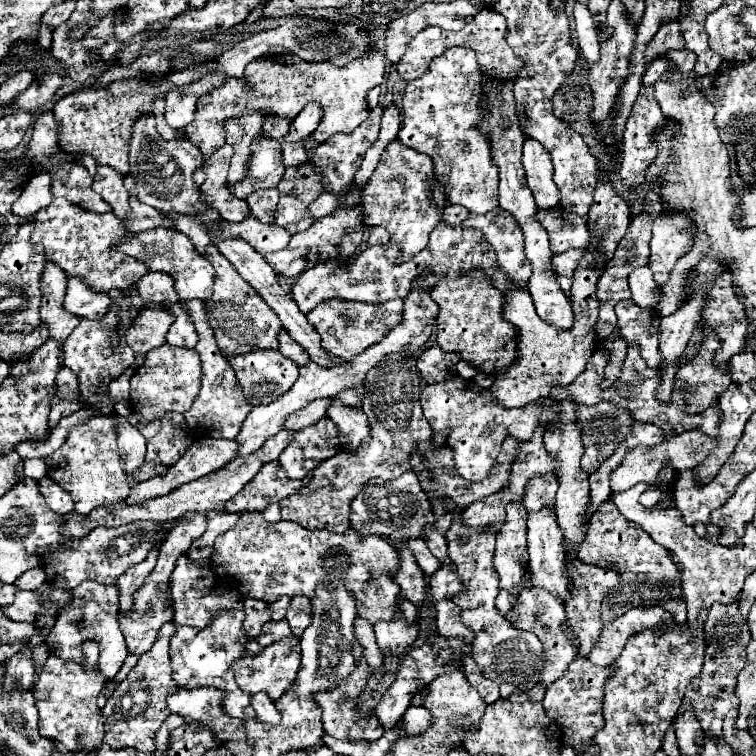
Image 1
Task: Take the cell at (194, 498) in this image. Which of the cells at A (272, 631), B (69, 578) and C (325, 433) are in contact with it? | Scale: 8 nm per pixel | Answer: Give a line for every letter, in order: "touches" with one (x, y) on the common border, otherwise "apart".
A: apart
B: touches (115, 527)
C: touches (286, 446)

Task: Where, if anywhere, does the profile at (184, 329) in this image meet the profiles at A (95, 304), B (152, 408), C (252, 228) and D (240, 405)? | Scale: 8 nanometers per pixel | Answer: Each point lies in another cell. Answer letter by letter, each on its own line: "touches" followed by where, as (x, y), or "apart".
A: apart
B: touches (179, 346)
C: apart
D: touches (192, 322)

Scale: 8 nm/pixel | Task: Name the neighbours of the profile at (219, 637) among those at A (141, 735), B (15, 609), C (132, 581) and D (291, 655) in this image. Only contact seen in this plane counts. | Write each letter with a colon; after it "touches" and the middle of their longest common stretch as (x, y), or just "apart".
A: touches (169, 658)
B: apart
C: apart
D: touches (233, 671)

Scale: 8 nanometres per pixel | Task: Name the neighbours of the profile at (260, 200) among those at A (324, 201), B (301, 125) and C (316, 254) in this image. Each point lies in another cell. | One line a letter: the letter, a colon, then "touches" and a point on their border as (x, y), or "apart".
A: apart
B: apart
C: apart

